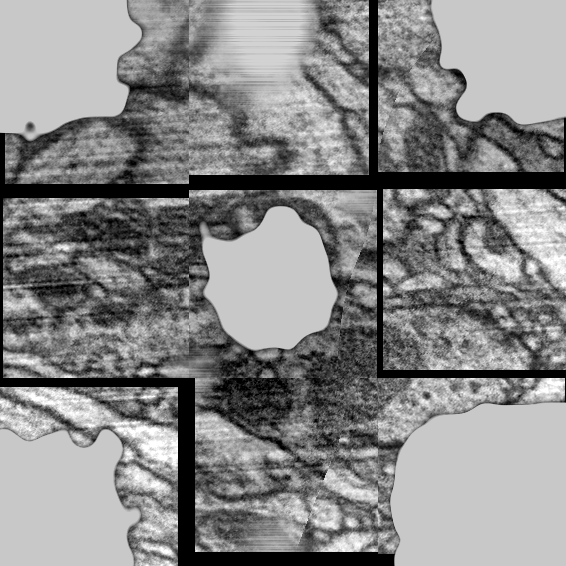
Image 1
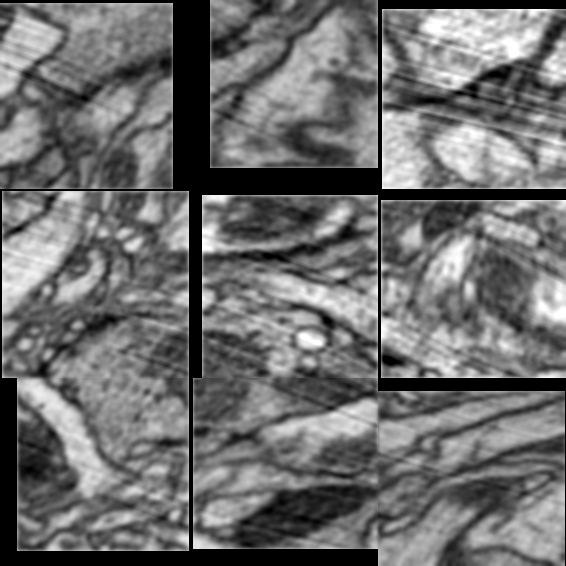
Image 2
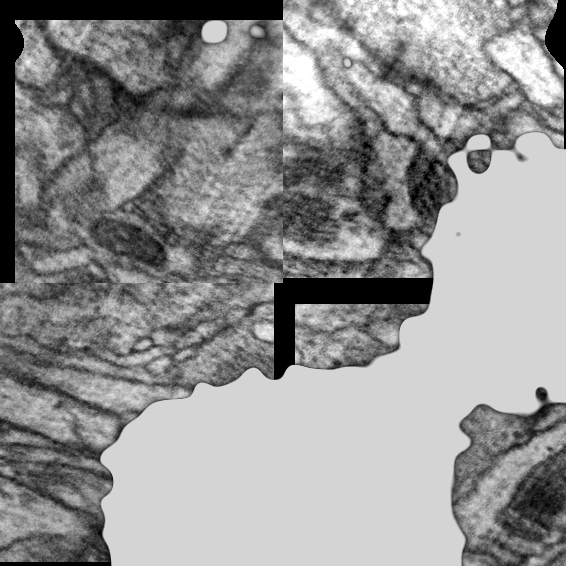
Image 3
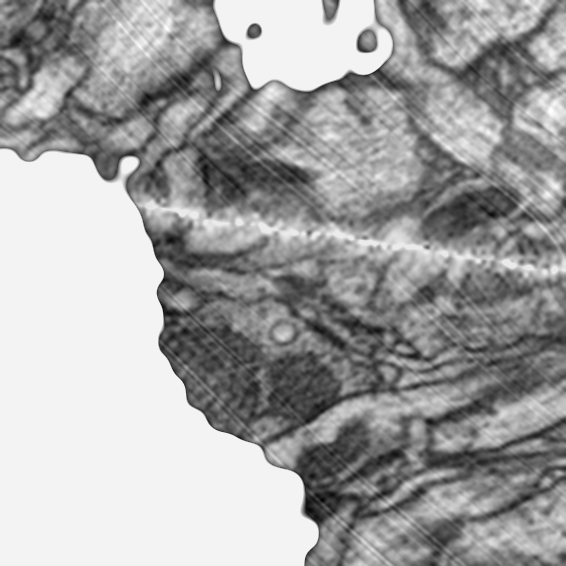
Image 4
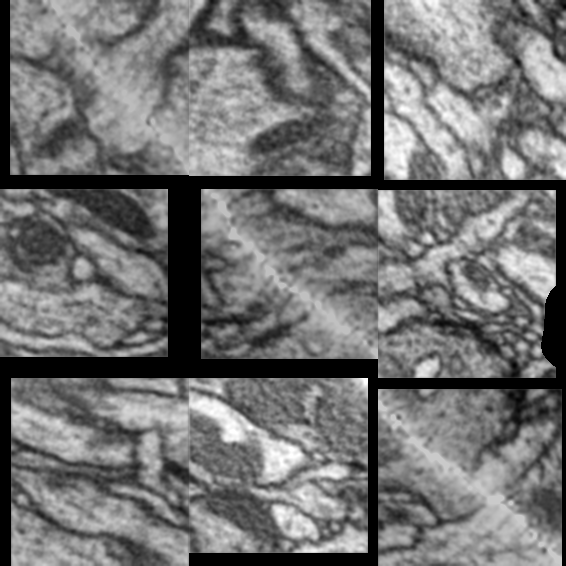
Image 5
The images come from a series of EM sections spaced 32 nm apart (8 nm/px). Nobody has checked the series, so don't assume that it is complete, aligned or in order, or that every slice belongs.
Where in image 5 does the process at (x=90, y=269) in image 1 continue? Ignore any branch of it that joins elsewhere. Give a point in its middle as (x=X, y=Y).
(x=136, y=274)

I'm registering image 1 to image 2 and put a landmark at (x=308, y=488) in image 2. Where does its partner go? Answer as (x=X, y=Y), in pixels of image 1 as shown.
(x=257, y=514)

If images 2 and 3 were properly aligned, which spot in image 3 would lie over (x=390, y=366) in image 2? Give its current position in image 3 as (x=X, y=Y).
(x=182, y=335)

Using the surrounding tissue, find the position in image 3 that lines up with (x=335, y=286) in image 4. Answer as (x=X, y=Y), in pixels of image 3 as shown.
(x=204, y=289)

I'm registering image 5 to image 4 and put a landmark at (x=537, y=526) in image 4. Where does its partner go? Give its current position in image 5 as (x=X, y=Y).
(x=32, y=545)

